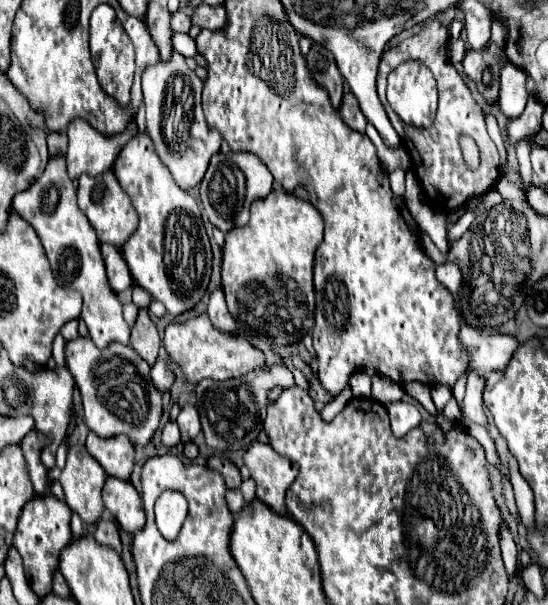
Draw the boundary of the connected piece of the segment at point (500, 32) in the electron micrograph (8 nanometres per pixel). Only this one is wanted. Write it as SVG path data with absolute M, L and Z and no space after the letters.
M493 20L493 28L491 28L491 40L498 46L503 47L507 39L507 28L504 24L499 24L499 20Z

